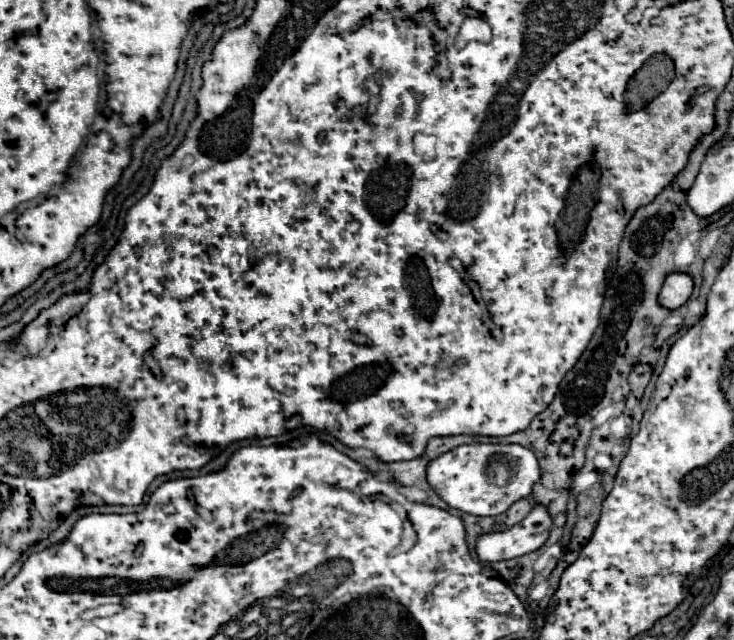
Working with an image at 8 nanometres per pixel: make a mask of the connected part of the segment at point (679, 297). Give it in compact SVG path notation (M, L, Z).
M672 272L666 276L664 280L664 286L658 294L658 304L662 308L668 308L668 310L676 310L680 306L684 306L692 294L692 288L694 288L694 282L688 274L682 274L682 272Z

